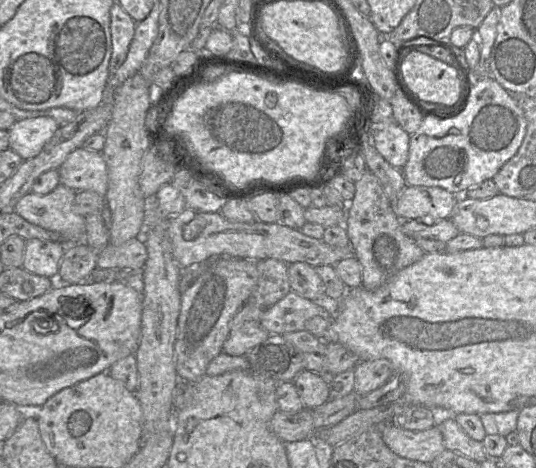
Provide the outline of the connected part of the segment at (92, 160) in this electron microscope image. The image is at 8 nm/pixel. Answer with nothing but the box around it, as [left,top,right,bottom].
[58,147,108,197]

